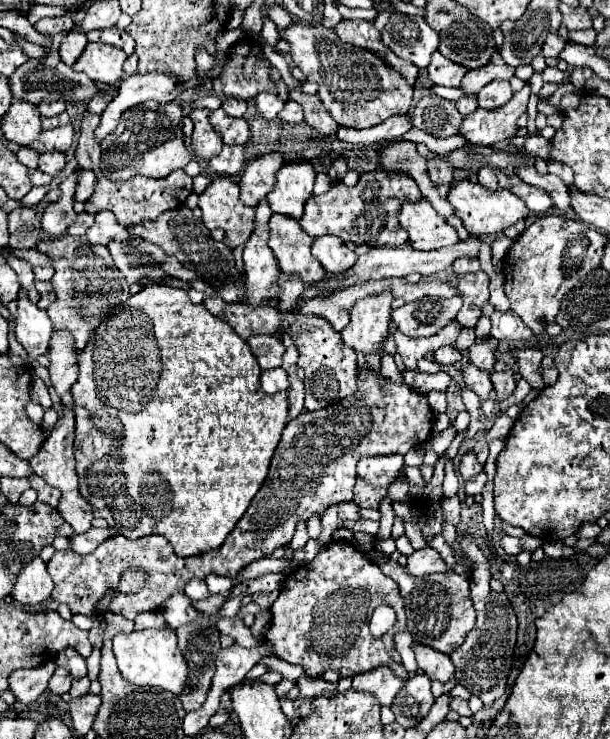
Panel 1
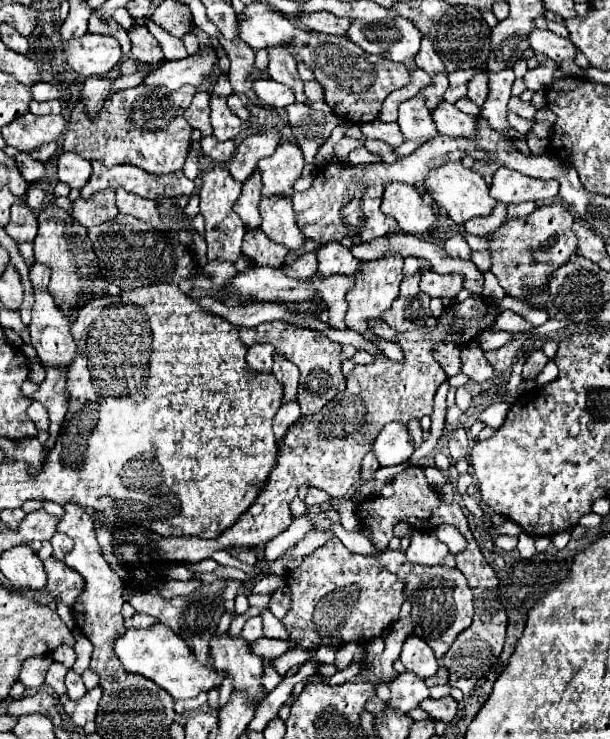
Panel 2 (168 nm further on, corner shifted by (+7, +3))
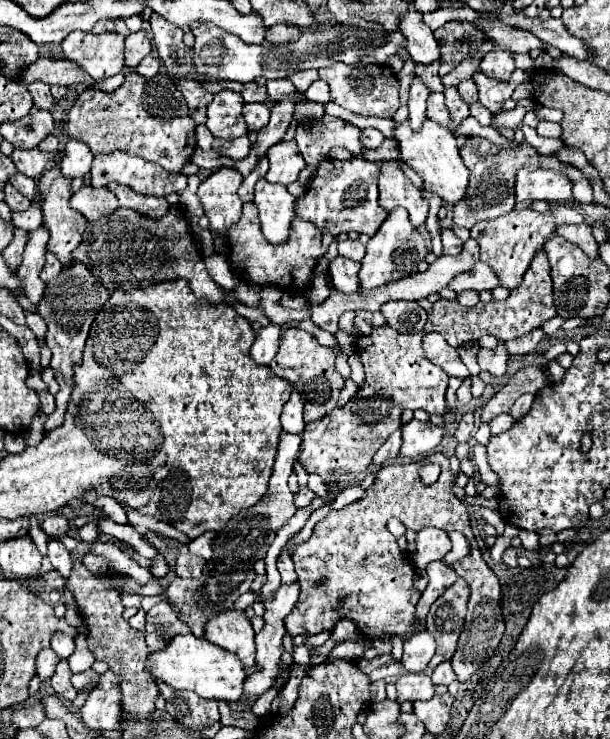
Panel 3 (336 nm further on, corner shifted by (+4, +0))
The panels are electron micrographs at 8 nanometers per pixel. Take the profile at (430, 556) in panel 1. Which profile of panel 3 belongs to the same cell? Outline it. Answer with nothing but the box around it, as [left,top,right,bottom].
[413,529,451,569]

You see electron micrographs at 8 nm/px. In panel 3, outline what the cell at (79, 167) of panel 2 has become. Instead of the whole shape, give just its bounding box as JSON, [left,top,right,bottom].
[61,141,93,179]

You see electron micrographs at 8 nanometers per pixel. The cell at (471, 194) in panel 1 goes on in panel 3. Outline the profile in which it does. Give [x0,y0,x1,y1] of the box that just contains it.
[395,121,469,205]

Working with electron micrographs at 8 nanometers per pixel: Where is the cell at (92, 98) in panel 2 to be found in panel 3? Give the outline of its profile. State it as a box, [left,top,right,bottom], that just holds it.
[123,31,151,75]

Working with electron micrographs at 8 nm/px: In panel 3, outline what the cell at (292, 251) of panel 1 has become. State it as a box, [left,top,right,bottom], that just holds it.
[255,179,295,245]

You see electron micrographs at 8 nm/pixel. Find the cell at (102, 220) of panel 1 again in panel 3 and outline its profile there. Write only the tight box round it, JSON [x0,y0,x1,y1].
[71,187,119,223]

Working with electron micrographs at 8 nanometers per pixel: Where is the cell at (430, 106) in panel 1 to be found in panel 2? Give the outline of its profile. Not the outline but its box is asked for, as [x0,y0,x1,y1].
[422,74,448,110]

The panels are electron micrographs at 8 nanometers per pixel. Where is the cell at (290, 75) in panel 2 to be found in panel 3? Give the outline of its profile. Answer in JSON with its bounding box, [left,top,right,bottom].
[267,23,299,43]

